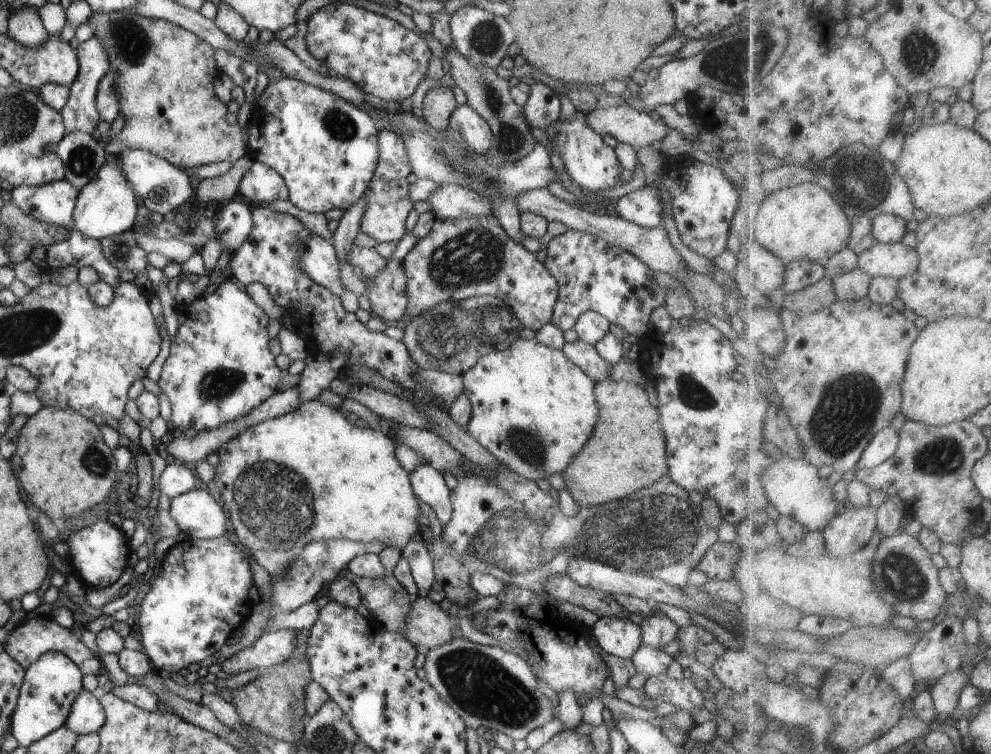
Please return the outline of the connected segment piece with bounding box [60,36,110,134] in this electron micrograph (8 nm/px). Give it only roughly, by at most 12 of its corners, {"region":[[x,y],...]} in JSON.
{"region":[[96,37],[75,53],[77,79],[61,108],[66,132],[96,133],[95,103],[109,71],[107,52]]}

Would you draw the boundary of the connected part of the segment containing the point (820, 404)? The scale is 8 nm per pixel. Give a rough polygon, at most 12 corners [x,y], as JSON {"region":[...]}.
{"region":[[869,296],[781,312],[772,374],[819,469],[903,410],[918,326]]}

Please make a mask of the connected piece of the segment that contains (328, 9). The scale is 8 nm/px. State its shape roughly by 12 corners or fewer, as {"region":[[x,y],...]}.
{"region":[[338,1],[308,19],[332,74],[386,102],[428,76],[426,41]]}

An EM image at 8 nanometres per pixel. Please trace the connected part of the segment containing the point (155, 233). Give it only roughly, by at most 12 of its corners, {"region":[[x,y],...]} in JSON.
{"region":[[168,218],[134,233],[147,254],[161,252],[181,265],[196,249],[176,236],[185,233]]}

